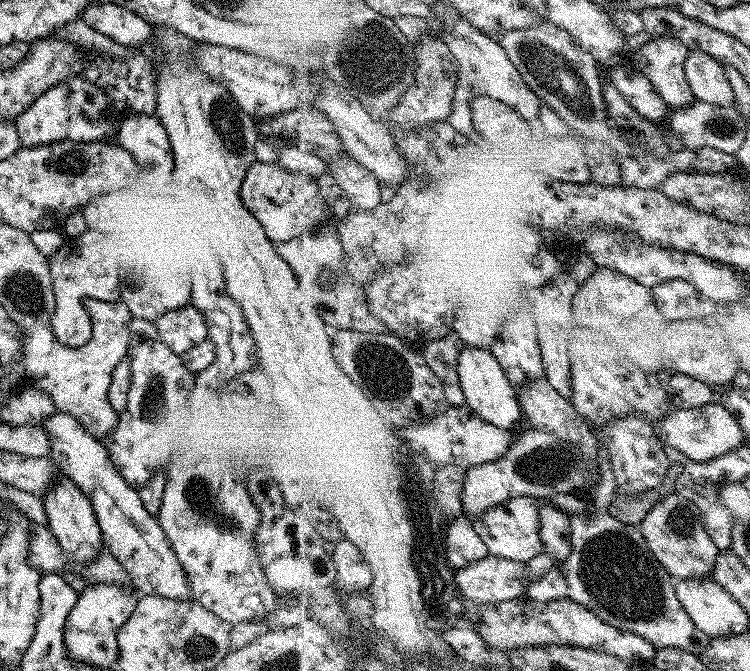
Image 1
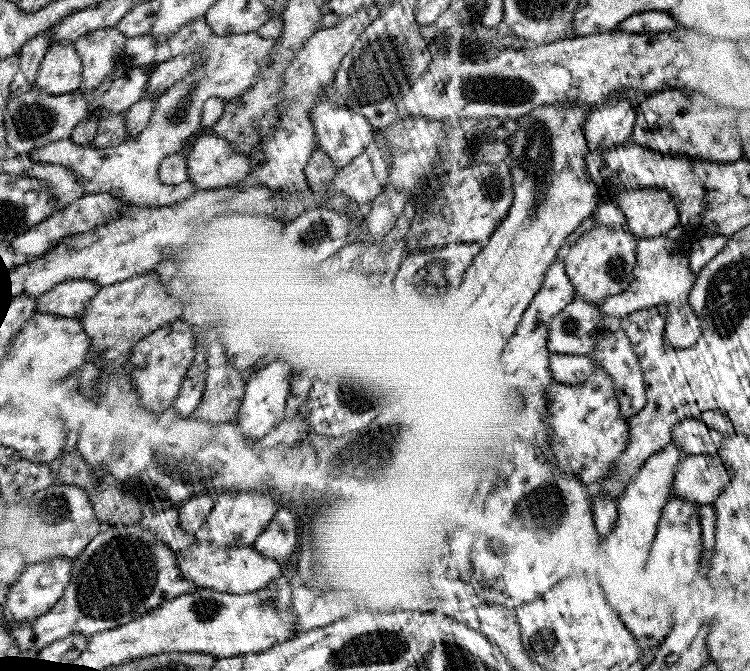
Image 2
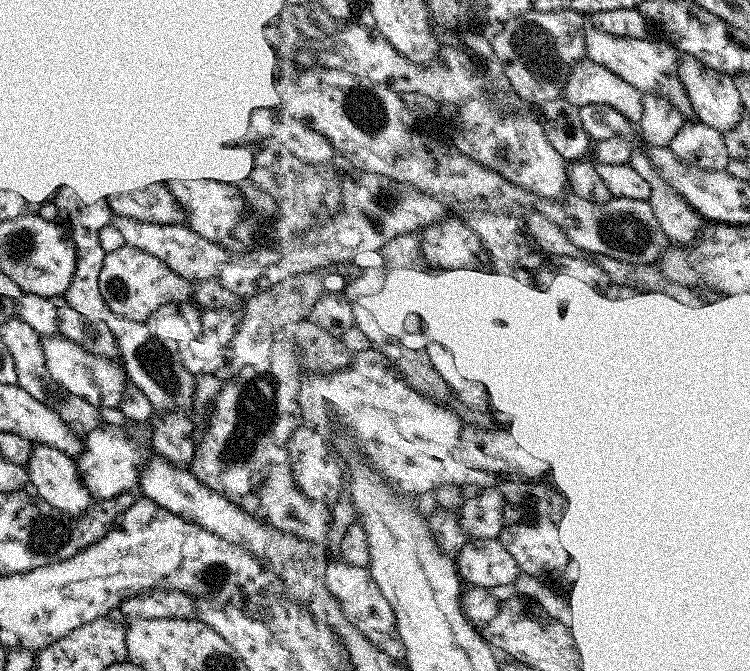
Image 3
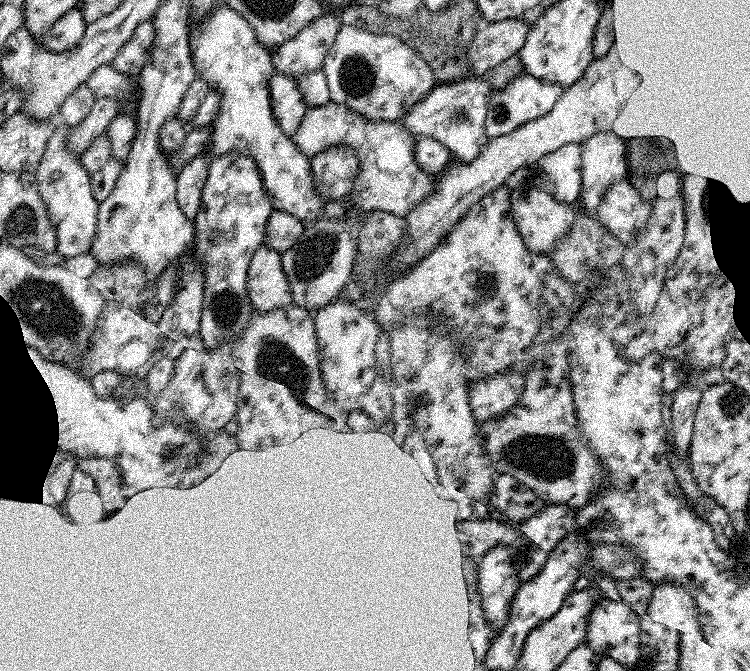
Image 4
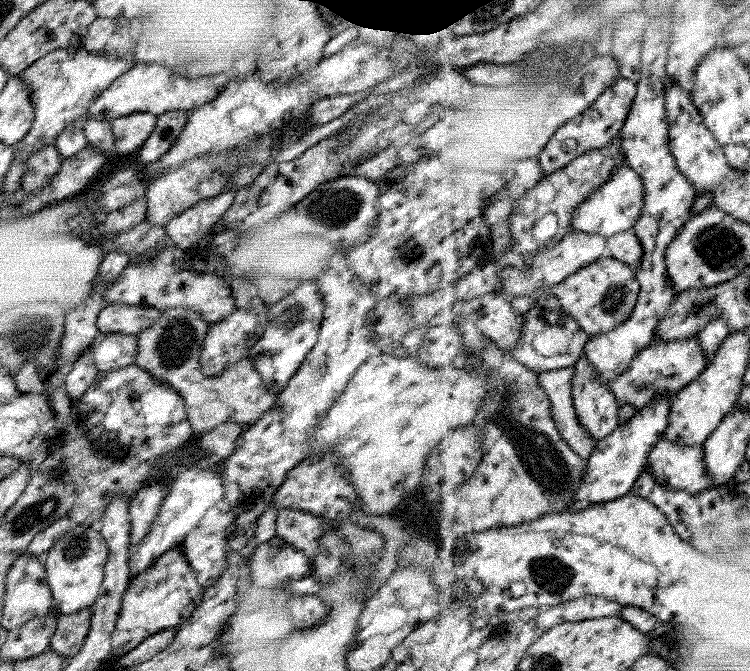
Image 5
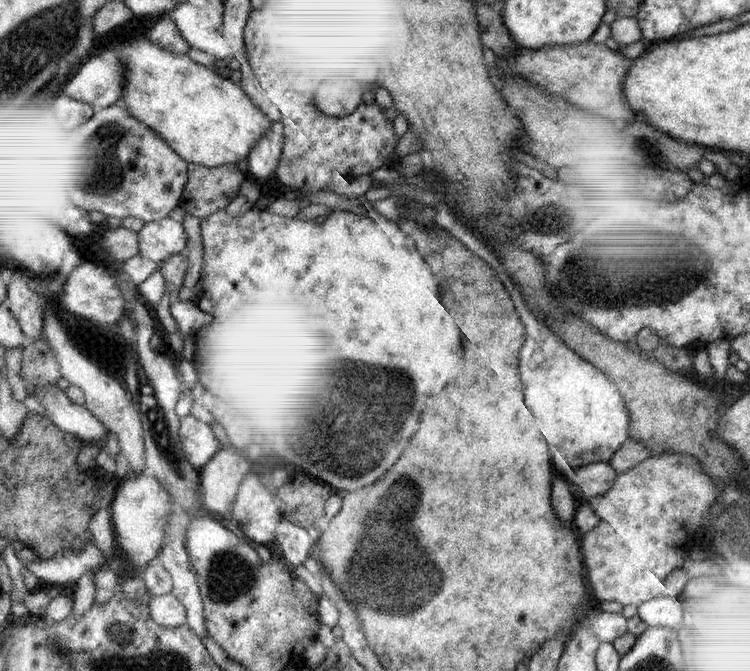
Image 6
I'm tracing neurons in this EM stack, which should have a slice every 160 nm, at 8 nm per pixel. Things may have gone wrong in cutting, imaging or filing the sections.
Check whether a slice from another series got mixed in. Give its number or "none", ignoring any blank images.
6

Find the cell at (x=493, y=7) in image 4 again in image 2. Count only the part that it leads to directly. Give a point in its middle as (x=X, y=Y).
(x=60, y=521)

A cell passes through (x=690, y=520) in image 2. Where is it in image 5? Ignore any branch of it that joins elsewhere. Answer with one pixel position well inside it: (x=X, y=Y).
(x=724, y=450)

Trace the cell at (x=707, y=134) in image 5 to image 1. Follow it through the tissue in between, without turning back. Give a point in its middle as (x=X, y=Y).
(x=36, y=189)

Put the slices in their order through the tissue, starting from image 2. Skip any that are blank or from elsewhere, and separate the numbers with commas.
2, 1, 3, 5, 4

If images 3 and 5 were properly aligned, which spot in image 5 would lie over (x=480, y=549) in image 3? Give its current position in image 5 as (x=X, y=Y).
(x=285, y=543)

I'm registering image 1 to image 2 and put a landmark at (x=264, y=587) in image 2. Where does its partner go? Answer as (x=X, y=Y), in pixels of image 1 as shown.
(x=476, y=590)

